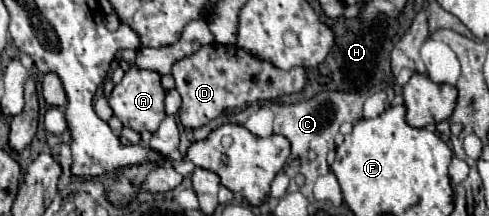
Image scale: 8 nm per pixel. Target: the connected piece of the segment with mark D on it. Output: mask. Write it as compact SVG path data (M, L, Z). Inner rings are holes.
M218 43L206 45L196 53L176 61L172 67L172 77L176 81L176 91L182 97L180 121L186 129L198 129L228 109L244 109L260 101L272 101L282 95L300 93L308 81L304 67L282 71L236 45Z

